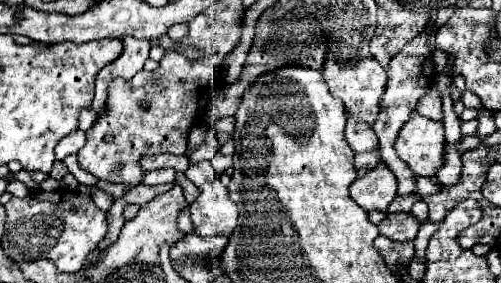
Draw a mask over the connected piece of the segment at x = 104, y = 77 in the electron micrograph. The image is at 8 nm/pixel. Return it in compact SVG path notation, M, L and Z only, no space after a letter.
M122 38L124 50L122 54L110 62L108 66L104 66L96 78L96 94L94 94L94 102L92 108L100 114L104 110L106 104L106 88L108 82L114 78L132 78L134 74L138 74L148 58L150 52L150 42L148 40L136 40L136 38Z

